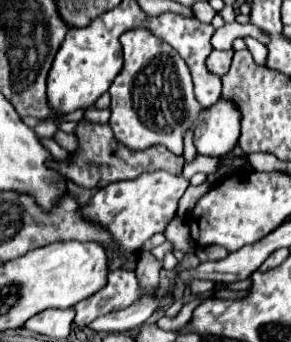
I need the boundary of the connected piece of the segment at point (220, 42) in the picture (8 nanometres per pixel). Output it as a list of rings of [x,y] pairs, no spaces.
[[[227,23],[223,25],[221,29],[217,29],[213,33],[213,39],[211,39],[211,45],[213,49],[231,49],[231,43],[233,39],[237,37],[255,37],[257,41],[261,41],[263,45],[267,45],[269,37],[267,33],[263,33],[257,25],[251,25],[251,23]]]

